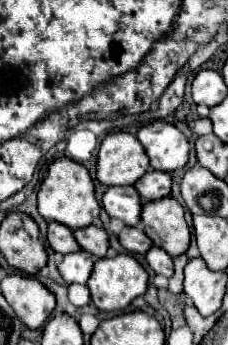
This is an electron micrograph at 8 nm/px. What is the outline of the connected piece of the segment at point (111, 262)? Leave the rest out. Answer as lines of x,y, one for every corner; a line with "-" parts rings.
127,253
97,259
87,287
99,311
121,311
147,291
147,271

